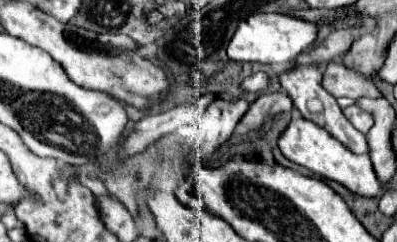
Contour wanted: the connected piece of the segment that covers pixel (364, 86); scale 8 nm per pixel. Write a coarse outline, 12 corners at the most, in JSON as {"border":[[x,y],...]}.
{"border":[[339,63],[323,71],[333,97],[379,97],[379,89]]}

